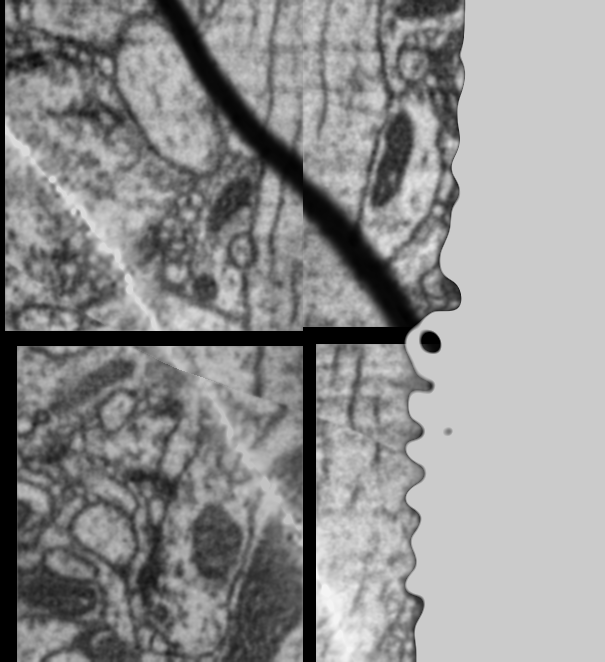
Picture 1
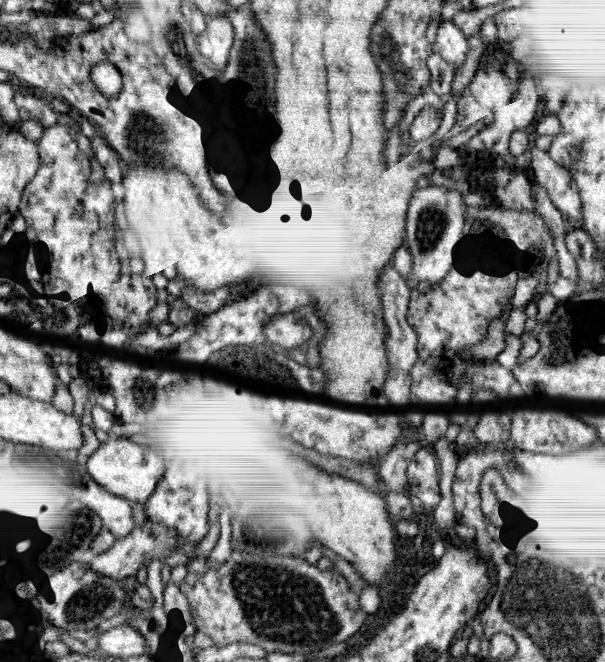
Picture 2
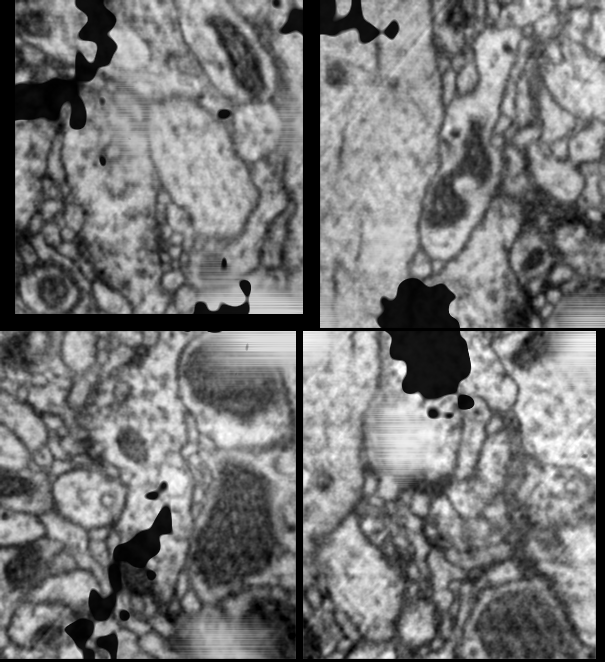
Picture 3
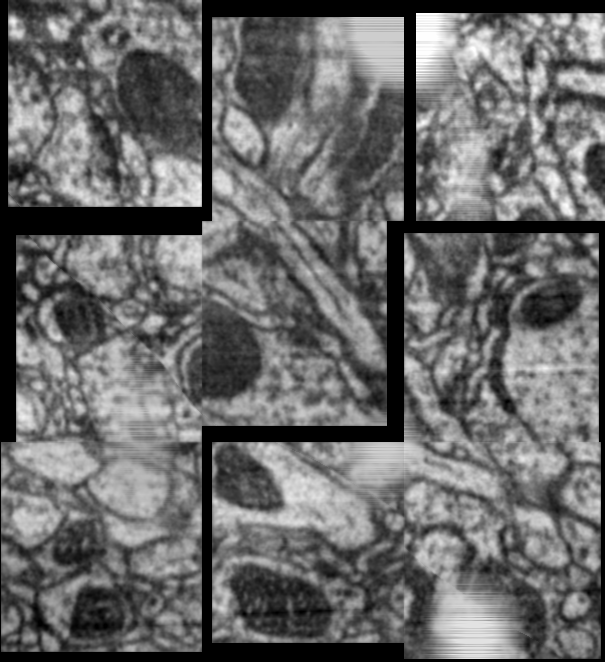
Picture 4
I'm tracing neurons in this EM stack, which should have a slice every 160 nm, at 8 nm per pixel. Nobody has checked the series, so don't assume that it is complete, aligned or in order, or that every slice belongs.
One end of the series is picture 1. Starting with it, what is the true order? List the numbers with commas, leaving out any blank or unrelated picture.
1, 3, 2, 4

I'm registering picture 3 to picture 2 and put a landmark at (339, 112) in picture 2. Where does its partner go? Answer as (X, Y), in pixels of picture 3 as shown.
(374, 90)

